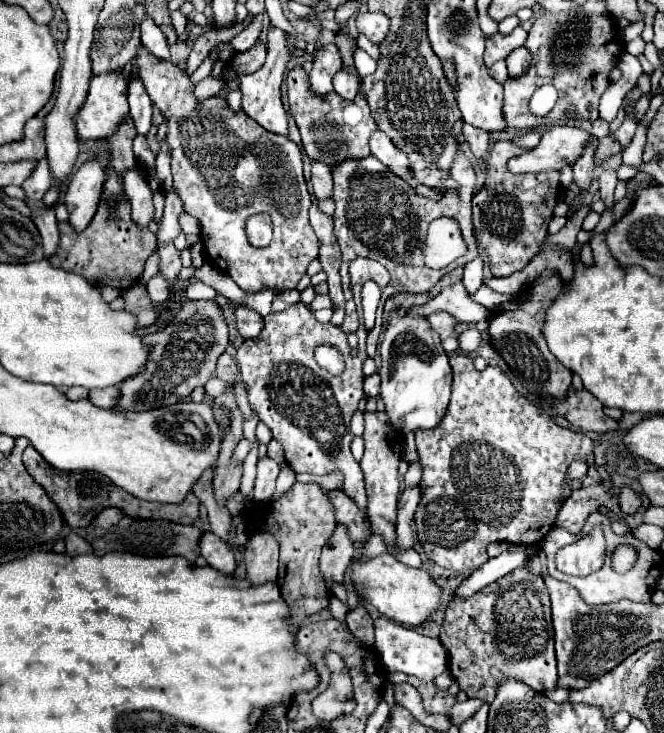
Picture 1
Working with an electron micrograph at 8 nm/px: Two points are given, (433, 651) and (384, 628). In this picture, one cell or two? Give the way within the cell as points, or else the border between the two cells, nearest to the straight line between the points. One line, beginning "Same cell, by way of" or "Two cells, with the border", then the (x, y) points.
Same cell, by way of (410, 637)

